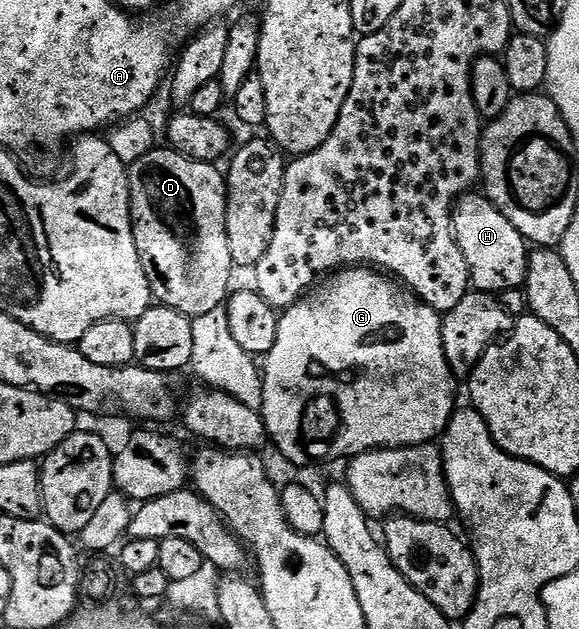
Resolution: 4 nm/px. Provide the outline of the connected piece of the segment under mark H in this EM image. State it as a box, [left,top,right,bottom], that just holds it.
[453,191,530,294]

